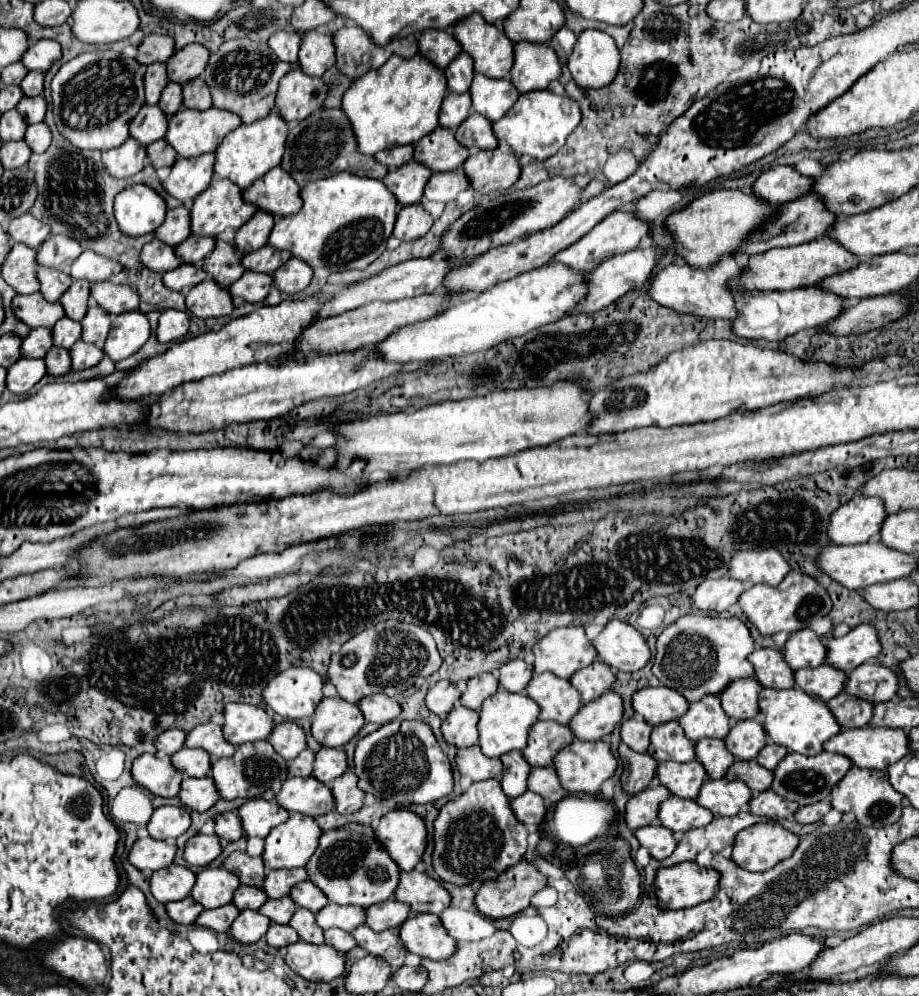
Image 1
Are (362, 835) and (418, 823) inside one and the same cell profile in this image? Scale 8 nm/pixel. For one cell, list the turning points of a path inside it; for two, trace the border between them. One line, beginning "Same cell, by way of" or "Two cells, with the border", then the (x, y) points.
Two cells, with the border (374, 826), (376, 838), (388, 851), (391, 859), (395, 860), (401, 871)

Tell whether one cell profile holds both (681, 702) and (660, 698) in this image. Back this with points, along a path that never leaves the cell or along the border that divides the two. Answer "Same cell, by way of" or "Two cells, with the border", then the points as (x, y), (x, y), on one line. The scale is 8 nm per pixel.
Same cell, by way of (671, 694)

